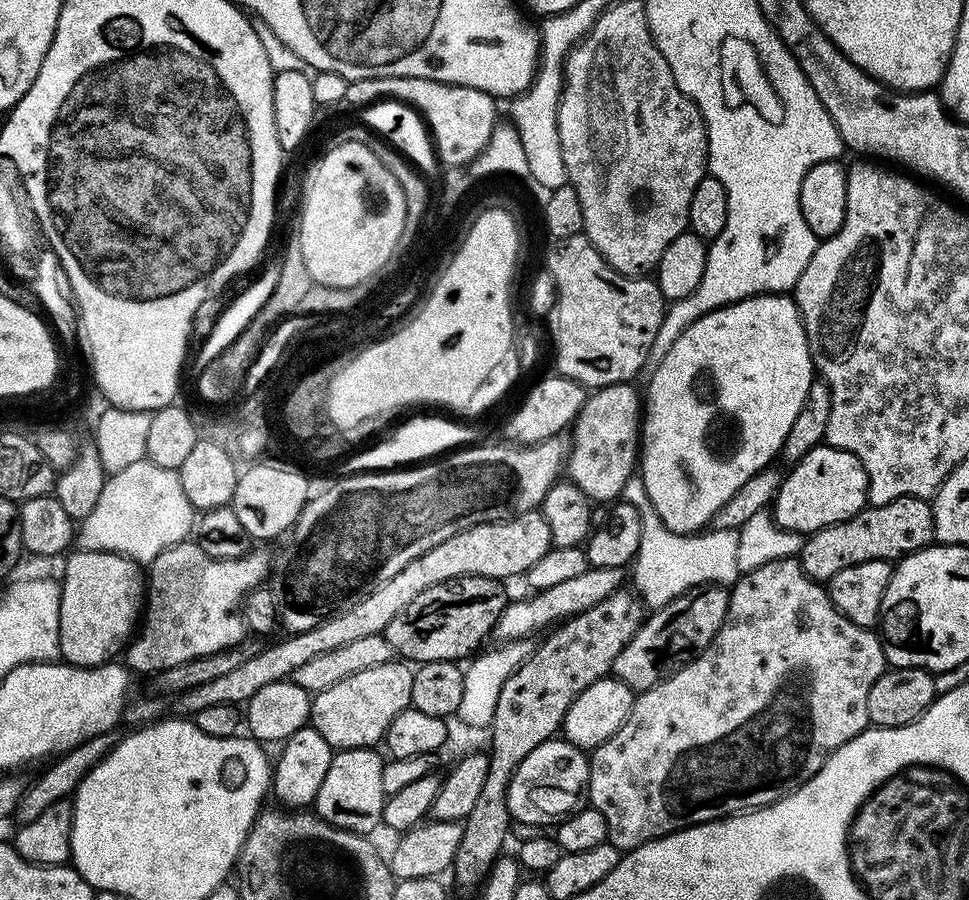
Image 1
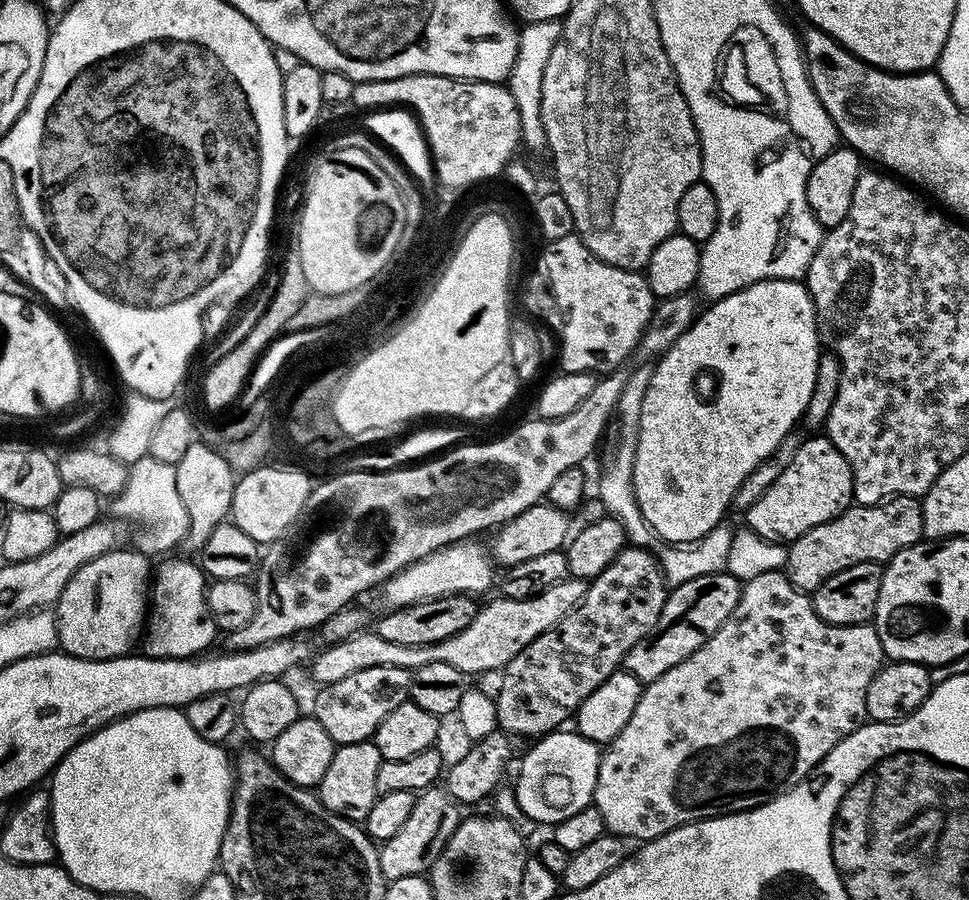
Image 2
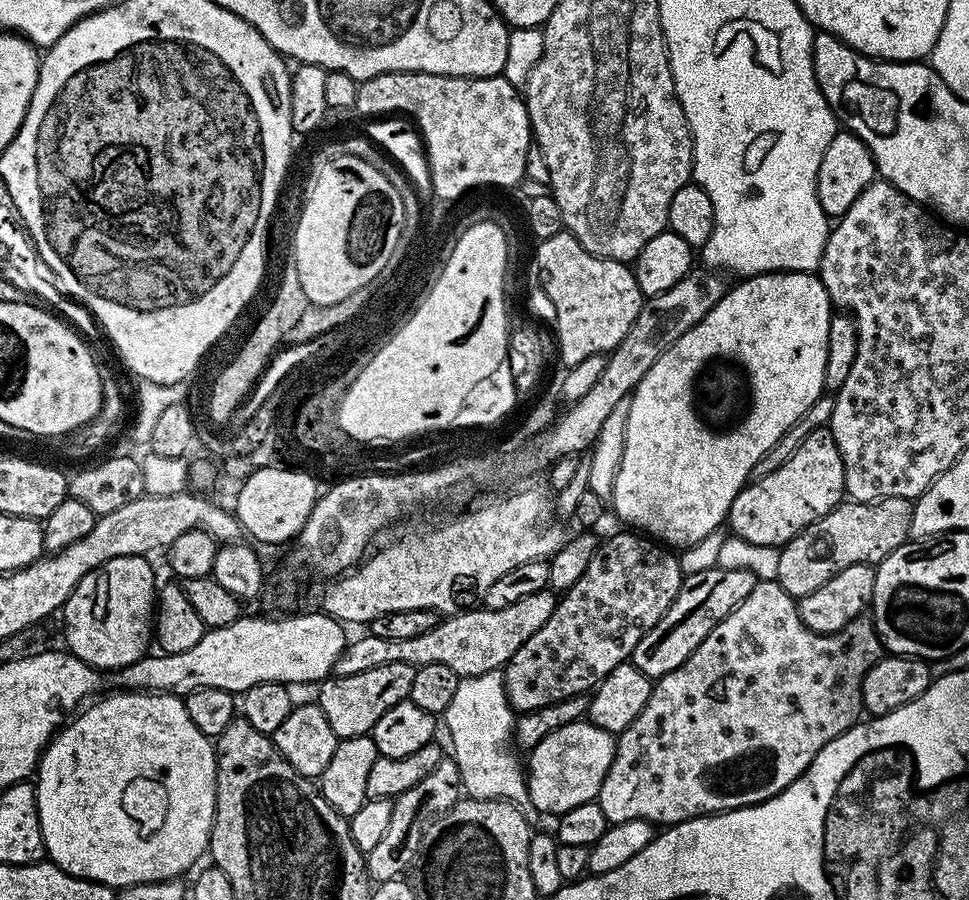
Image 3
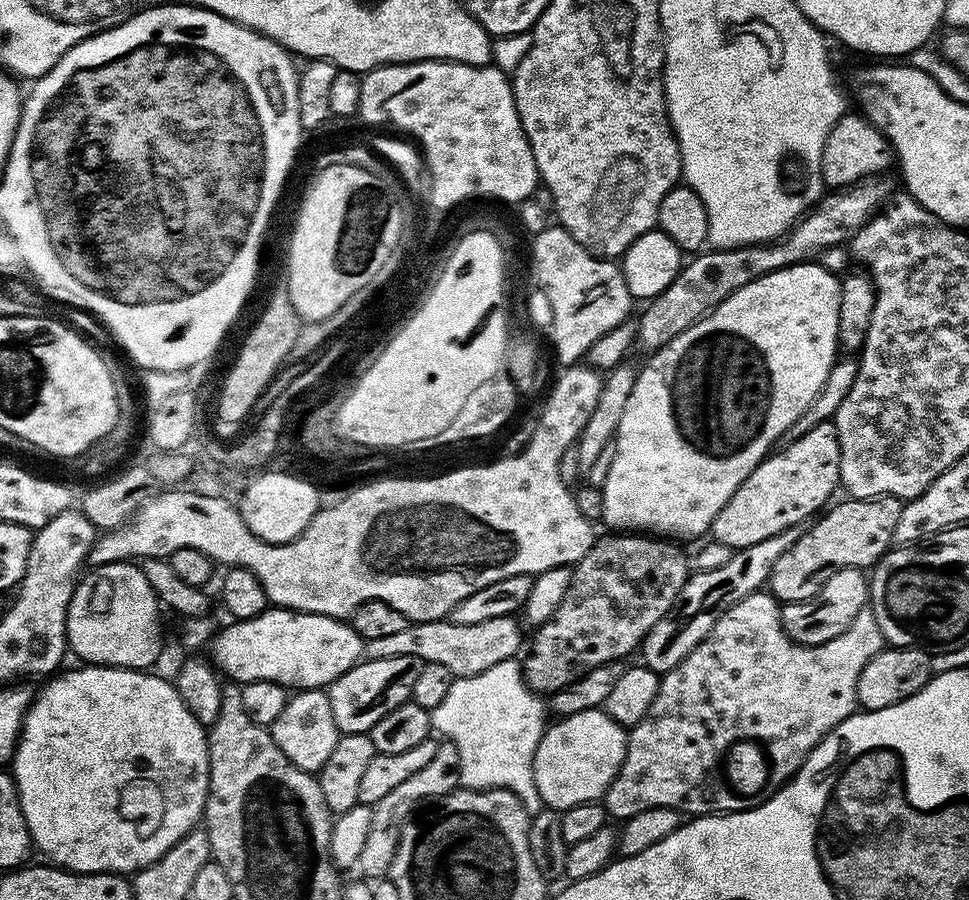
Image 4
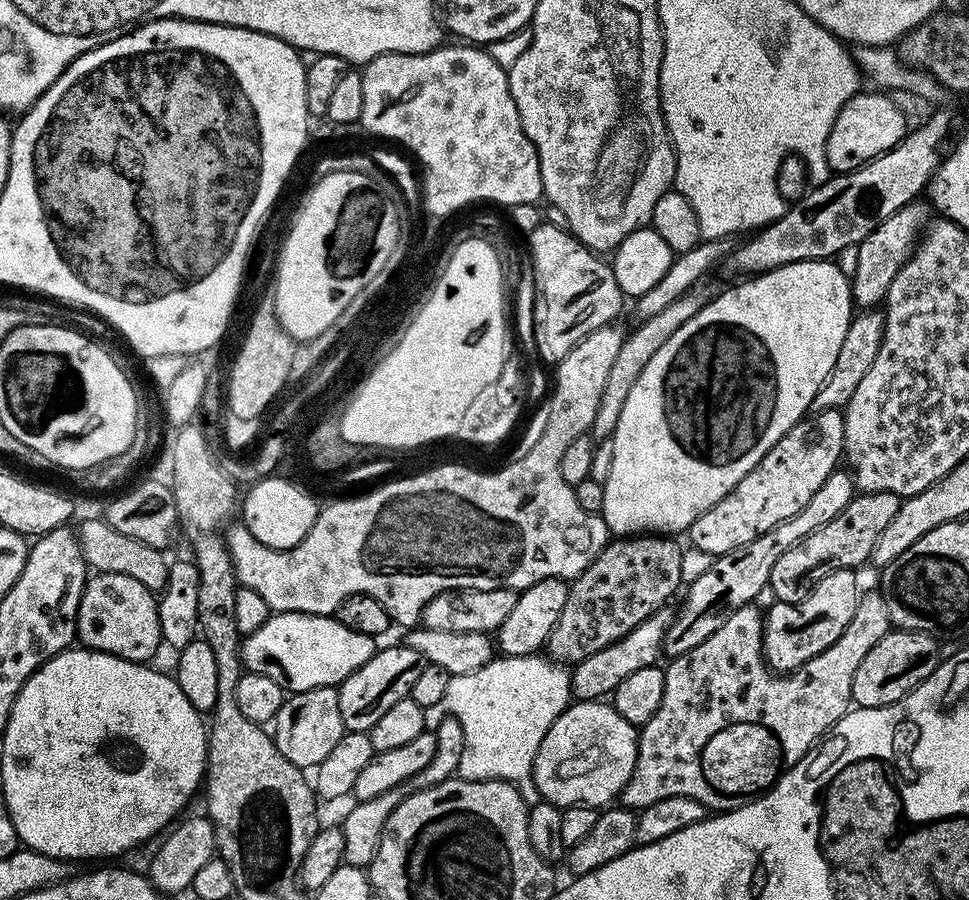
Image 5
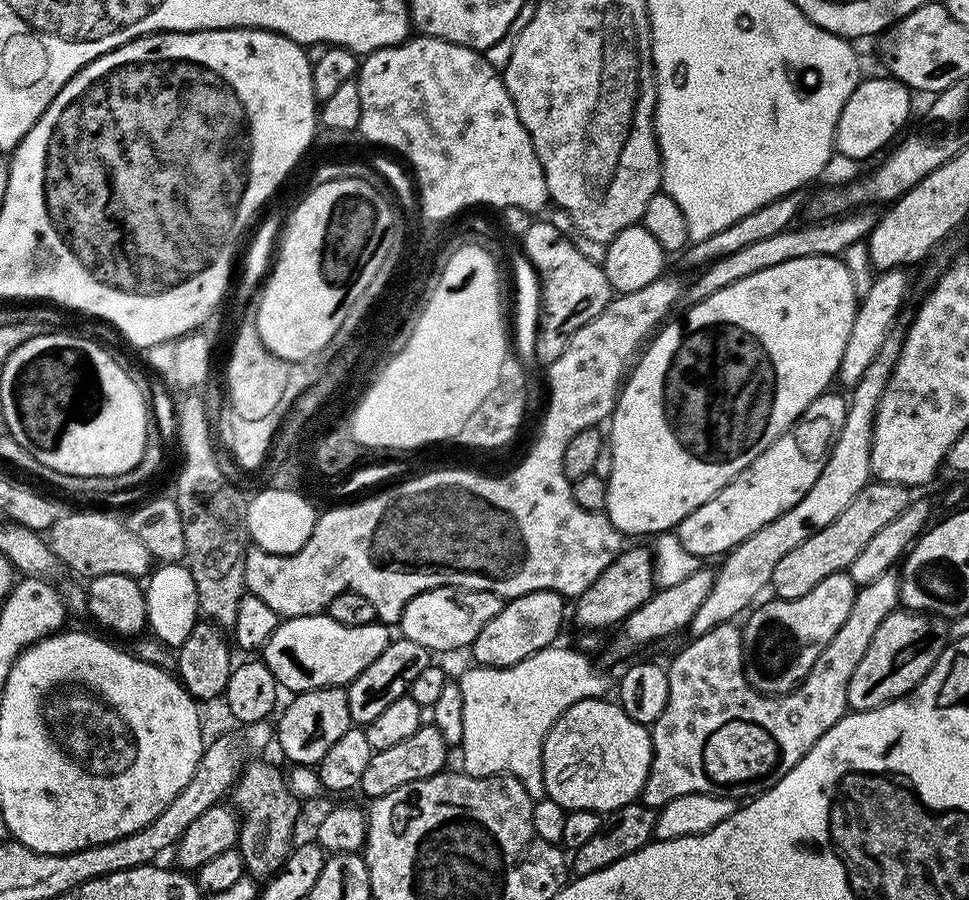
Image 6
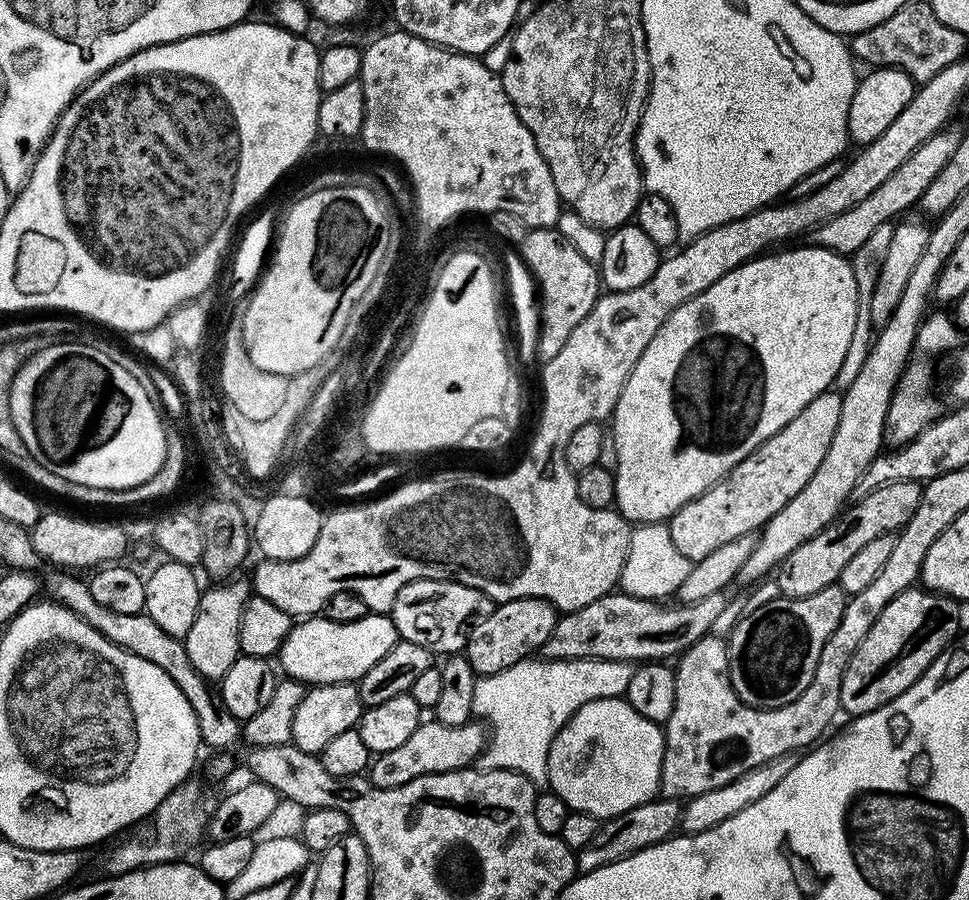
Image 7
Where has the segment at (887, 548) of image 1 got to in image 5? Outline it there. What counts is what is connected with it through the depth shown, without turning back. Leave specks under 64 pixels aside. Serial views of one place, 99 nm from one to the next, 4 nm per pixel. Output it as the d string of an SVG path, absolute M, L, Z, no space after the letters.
M860 492L844 507L834 519L826 522L826 526L818 526L814 534L806 534L802 542L794 542L774 567L770 569L767 591L773 592L775 599L781 604L802 602L806 594L826 574L834 568L859 569L859 564L869 563L878 538L886 530L886 526L898 514L901 497L885 492Z

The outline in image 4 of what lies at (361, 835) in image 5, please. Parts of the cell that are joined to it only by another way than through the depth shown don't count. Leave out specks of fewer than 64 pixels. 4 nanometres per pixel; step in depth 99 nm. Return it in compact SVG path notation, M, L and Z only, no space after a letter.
M441 739L434 750L434 758L422 770L417 770L391 797L372 808L372 821L370 822L370 834L366 834L366 842L362 845L362 854L358 865L359 871L364 871L371 878L384 878L388 875L390 862L394 862L394 854L398 850L400 832L404 829L406 815L400 804L408 804L419 796L435 798L445 796L447 792L453 792L461 787L462 758L458 758L458 746L454 746L452 740Z

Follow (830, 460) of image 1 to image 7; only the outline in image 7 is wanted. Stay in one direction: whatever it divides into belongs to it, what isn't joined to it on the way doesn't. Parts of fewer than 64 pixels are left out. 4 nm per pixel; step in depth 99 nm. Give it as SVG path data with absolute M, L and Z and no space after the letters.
M829 390L818 394L818 398L794 414L794 418L790 418L790 422L778 430L778 434L766 438L758 450L742 458L742 462L738 462L738 466L734 466L734 470L730 470L717 484L711 484L698 498L686 502L686 506L679 508L667 521L670 539L674 546L678 546L678 551L695 562L706 558L706 554L718 550L718 546L731 542L733 538L742 538L742 534L751 532L759 533L764 524L770 522L770 518L774 518L774 514L778 514L778 510L782 510L782 506L786 506L786 502L790 502L790 498L794 498L794 494L798 494L806 482L810 482L810 477L814 470L818 470L826 450L830 450L830 441L834 439L834 430L838 430L838 417L841 414L842 395L839 391Z

